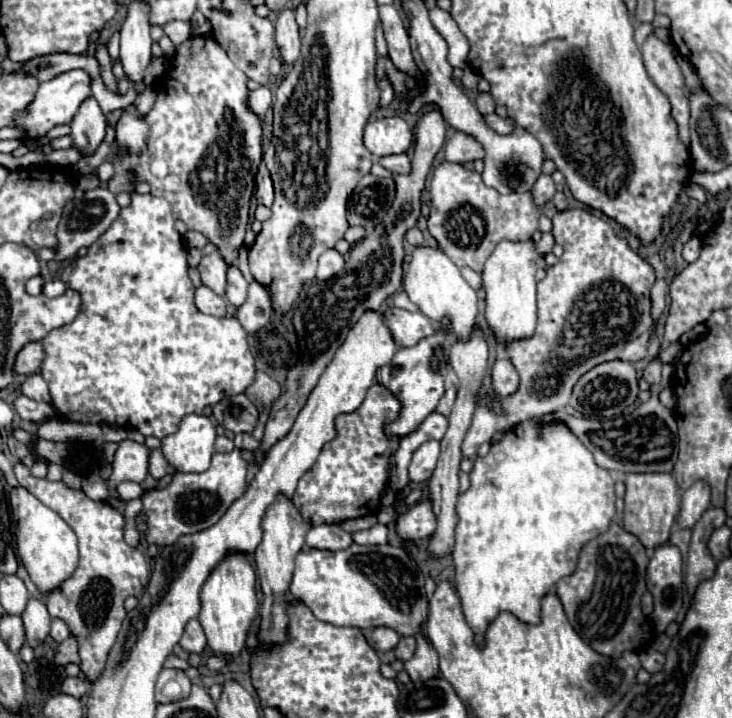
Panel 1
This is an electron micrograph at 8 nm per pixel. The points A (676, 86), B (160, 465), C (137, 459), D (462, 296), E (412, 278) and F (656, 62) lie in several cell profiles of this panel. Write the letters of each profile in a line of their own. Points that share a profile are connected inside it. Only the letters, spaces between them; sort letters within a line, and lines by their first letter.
A F
B
C
D E

